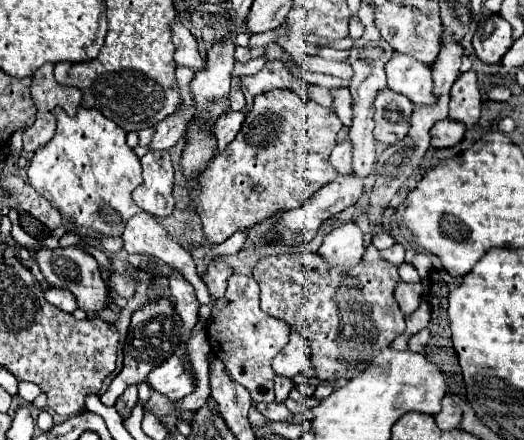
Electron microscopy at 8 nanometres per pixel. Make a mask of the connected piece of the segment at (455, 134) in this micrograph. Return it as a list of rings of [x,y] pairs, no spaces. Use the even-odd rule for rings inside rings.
[[[438,121],[432,129],[430,129],[430,135],[432,135],[432,141],[430,145],[434,149],[446,149],[446,147],[454,147],[456,143],[460,143],[464,139],[464,133],[466,133],[466,127],[458,121]]]

